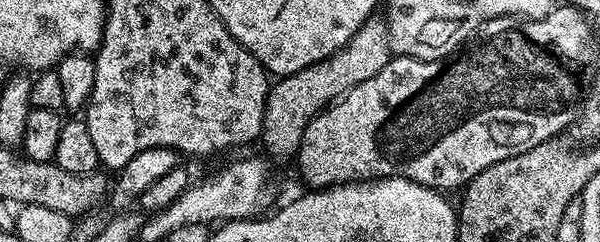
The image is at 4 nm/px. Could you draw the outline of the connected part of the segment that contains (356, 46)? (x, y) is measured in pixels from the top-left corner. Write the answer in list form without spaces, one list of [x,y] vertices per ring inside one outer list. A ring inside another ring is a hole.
[[[371,18],[340,51],[331,54],[327,60],[321,60],[291,76],[275,79],[266,99],[261,143],[266,143],[267,150],[274,156],[297,153],[304,138],[304,130],[312,117],[330,101],[352,90],[352,86],[368,82],[368,78],[380,74],[391,58],[390,35],[385,19]]]

